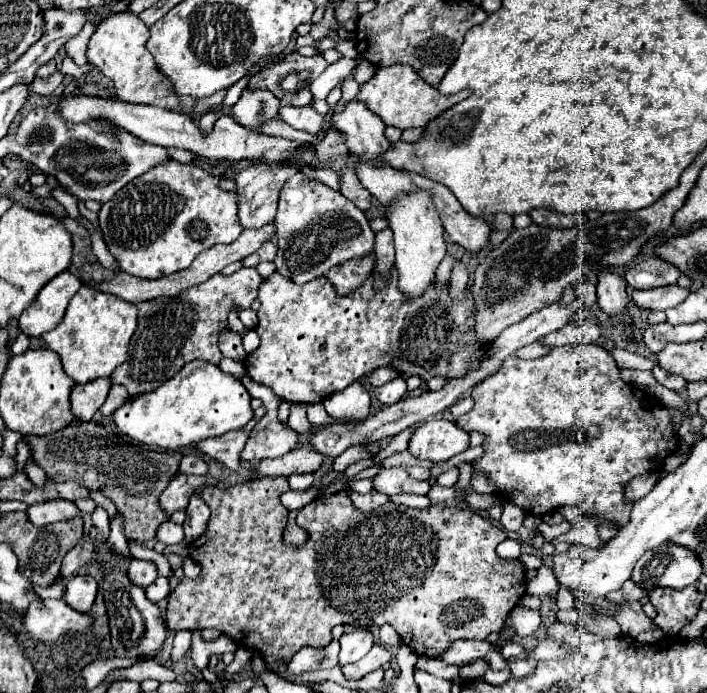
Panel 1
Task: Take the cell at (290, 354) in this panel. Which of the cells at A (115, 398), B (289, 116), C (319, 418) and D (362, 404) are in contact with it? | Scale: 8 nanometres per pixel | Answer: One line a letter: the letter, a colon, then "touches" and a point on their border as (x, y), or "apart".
A: apart
B: apart
C: touches (314, 403)
D: touches (340, 390)

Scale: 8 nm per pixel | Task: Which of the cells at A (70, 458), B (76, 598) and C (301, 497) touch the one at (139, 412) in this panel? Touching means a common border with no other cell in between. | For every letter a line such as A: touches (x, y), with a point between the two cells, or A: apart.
A: touches (129, 436)
B: apart
C: apart

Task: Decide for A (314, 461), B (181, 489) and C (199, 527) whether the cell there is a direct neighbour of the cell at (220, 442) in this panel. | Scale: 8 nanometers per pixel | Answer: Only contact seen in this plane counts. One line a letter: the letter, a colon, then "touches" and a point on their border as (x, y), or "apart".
A: touches (257, 469)
B: apart
C: apart

